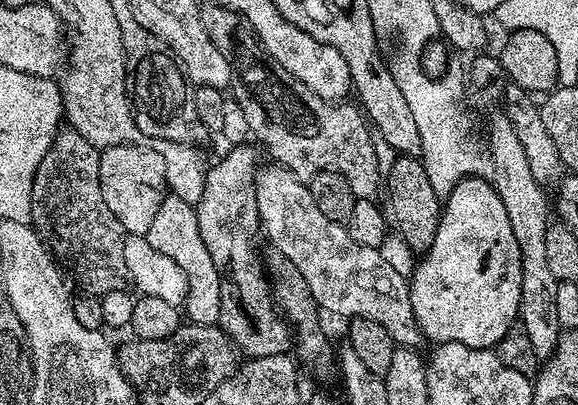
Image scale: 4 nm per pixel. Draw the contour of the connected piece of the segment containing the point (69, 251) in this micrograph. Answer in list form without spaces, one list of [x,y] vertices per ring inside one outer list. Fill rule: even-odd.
[[[65,126],[58,131],[57,137],[51,142],[49,152],[39,162],[39,170],[31,186],[31,223],[37,229],[41,239],[45,241],[49,251],[53,253],[58,265],[64,266],[82,284],[82,289],[93,294],[104,294],[124,289],[127,284],[125,263],[123,262],[123,242],[127,233],[107,210],[107,202],[103,198],[103,190],[99,186],[99,162],[101,152],[83,134]]]

